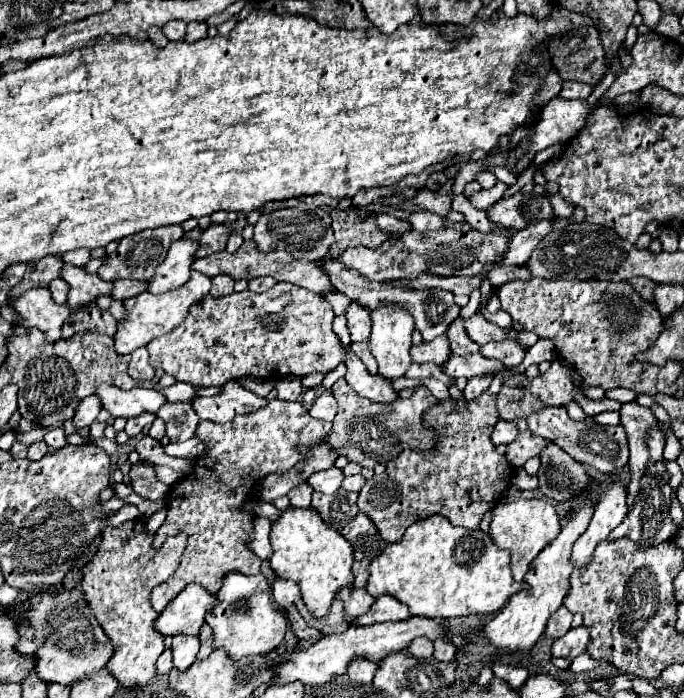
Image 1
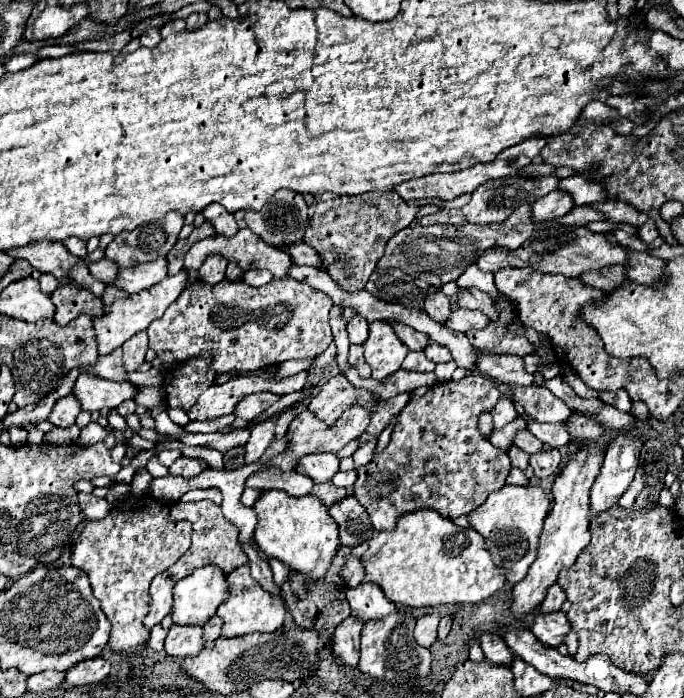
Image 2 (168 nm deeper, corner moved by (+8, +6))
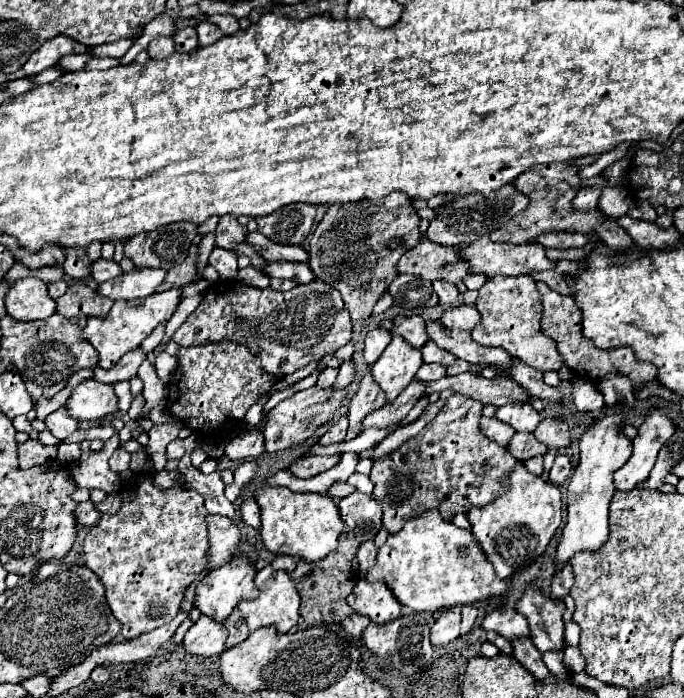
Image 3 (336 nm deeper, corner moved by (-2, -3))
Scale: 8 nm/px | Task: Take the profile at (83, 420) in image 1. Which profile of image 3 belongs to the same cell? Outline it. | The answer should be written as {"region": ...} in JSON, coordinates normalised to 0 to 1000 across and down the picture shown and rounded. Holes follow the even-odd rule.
{"region":[[[94,583],[85,586],[85,589],[79,589],[79,592],[73,592],[73,595],[64,600],[64,606],[67,606],[67,612],[73,615],[73,620],[76,620],[79,626],[85,626],[88,632],[96,629],[99,623],[105,623],[105,620],[114,615],[114,600],[108,600]]]}

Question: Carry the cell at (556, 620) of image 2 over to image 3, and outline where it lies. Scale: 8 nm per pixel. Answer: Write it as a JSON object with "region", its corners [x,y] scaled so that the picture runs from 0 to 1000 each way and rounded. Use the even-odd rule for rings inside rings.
{"region":[[[772,841],[757,861],[754,875],[772,887],[778,921],[789,936],[825,933],[825,867],[798,858],[787,844]]]}

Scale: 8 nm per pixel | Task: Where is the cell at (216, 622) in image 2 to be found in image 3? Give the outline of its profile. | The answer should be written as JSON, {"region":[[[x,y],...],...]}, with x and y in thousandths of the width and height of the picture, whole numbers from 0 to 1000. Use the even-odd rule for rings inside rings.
{"region":[[[342,872],[339,881],[325,893],[333,904],[333,918],[330,918],[330,927],[345,927],[354,915],[363,913],[363,901],[360,901],[360,893],[354,890],[354,881]]]}

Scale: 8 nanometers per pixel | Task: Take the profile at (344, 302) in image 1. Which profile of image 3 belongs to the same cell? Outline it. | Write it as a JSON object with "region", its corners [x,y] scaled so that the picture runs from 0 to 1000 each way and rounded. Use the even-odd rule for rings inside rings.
{"region":[[[395,377],[395,385],[386,385],[395,397],[409,397],[409,400],[424,400],[436,408],[450,408],[462,397],[453,391],[447,377]]]}

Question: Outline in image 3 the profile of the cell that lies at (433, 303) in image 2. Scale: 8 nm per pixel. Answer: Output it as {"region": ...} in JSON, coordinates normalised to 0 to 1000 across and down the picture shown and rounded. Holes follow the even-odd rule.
{"region":[[[635,403],[632,408],[635,408],[635,417],[640,420],[640,428],[643,428],[646,440],[664,437],[664,431],[670,428],[667,408],[658,408],[658,405],[649,405],[649,403]]]}

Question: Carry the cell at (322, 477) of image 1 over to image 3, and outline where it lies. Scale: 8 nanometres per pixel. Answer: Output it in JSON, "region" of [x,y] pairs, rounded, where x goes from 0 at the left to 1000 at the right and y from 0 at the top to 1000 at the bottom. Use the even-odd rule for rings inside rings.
{"region":[[[444,652],[444,655],[436,655],[427,666],[424,666],[424,675],[433,681],[433,683],[459,683],[471,675],[480,675],[485,672],[491,663],[497,660],[497,652],[482,652],[482,655],[462,655],[462,652]]]}

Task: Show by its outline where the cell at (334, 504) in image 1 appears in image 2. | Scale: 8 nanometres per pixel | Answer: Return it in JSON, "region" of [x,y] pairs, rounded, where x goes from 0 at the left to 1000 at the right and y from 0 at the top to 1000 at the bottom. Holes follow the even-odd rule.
{"region":[[[474,691],[474,693],[459,693],[453,708],[468,713],[477,725],[485,725],[491,716],[500,716],[506,711],[506,699],[494,699],[485,691]]]}

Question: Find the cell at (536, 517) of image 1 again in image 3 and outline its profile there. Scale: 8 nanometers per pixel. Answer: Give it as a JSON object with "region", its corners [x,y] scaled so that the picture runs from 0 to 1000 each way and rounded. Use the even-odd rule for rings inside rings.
{"region":[[[757,663],[746,681],[746,701],[711,726],[693,726],[681,735],[690,749],[690,764],[699,769],[708,792],[731,830],[743,830],[754,818],[778,809],[804,778],[822,749],[822,709],[813,695],[792,689]]]}

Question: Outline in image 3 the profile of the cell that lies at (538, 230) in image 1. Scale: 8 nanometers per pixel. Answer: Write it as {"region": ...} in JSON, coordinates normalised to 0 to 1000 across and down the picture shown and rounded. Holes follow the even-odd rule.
{"region":[[[851,268],[842,282],[836,285],[836,299],[842,302],[865,302],[871,299],[877,282],[877,271],[874,268]]]}

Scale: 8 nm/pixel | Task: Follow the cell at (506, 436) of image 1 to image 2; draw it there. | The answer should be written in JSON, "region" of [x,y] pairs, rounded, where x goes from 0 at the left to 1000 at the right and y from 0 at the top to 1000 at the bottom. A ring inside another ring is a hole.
{"region":[[[731,570],[725,576],[725,582],[716,587],[716,593],[722,599],[722,613],[734,613],[737,607],[743,607],[743,605],[757,599],[757,590],[754,590],[749,573],[743,573],[743,570]]]}

